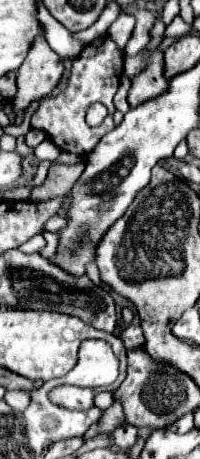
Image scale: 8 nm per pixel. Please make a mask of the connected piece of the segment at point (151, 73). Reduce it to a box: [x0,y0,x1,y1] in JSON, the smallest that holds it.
[128,23,168,107]

